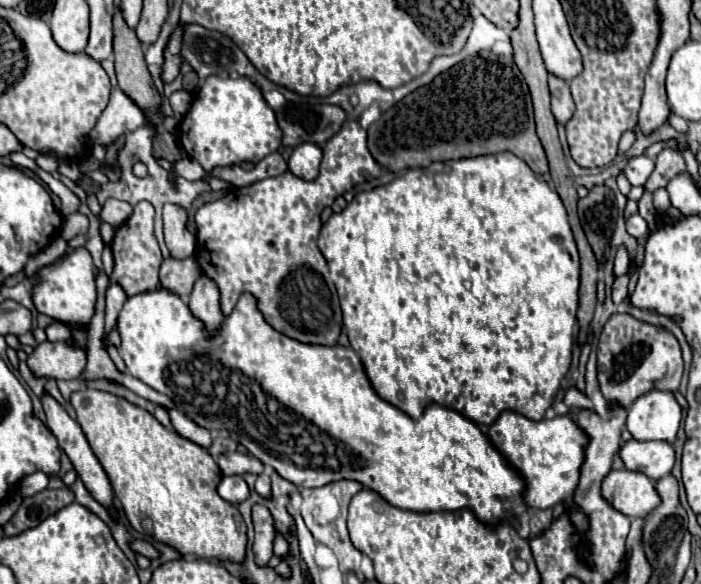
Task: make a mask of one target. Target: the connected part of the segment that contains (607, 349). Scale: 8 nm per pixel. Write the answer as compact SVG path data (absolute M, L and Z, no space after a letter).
M612 315L598 343L598 385L606 403L630 407L644 391L676 391L684 371L680 345L672 333L636 321L630 315Z

